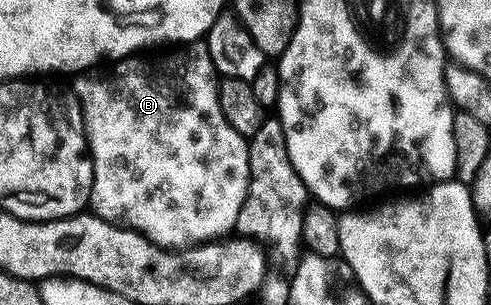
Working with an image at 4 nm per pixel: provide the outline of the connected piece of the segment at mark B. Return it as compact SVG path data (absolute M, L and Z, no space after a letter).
M196 41L186 45L167 49L164 55L155 53L136 53L122 59L114 60L108 71L96 70L94 73L79 73L74 76L73 93L79 98L83 110L83 126L87 128L89 154L93 165L93 185L91 186L90 210L107 223L126 224L132 231L139 231L150 243L168 249L186 249L208 241L218 240L235 231L237 213L241 213L241 205L247 196L249 185L249 149L248 140L229 121L225 121L225 113L219 104L219 79L213 61L209 57L206 42Z

